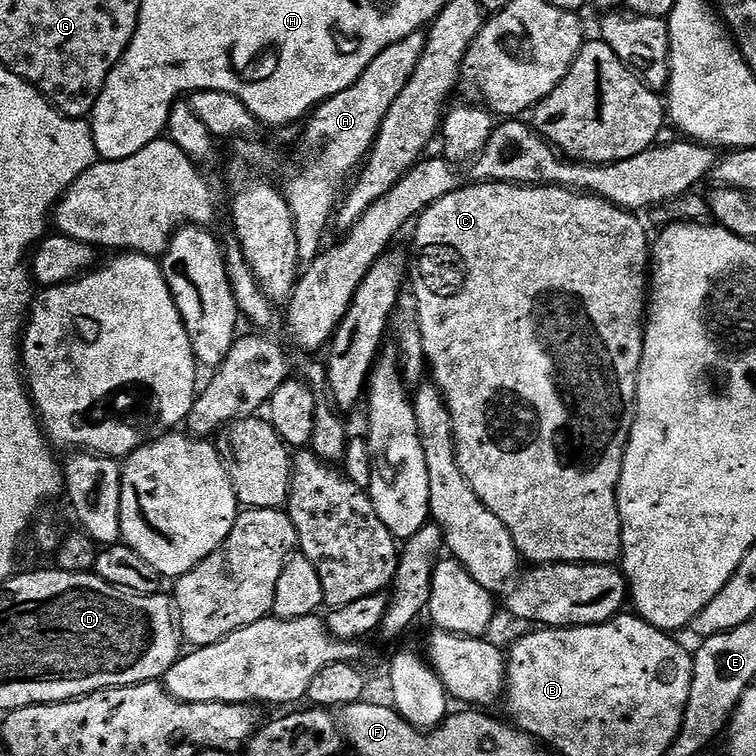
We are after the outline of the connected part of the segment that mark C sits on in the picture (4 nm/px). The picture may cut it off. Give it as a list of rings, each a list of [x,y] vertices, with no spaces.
[[[476,182],[471,186],[459,188],[454,194],[446,194],[446,198],[438,198],[430,207],[425,208],[415,221],[416,237],[410,247],[410,292],[417,300],[418,322],[421,326],[422,350],[427,367],[430,369],[431,379],[437,388],[444,394],[448,403],[450,416],[454,422],[454,442],[456,443],[456,457],[462,474],[478,494],[478,498],[498,518],[502,518],[502,526],[510,530],[510,538],[514,538],[516,549],[520,551],[529,565],[543,566],[545,564],[610,564],[615,565],[621,559],[624,543],[622,542],[622,526],[620,525],[620,511],[616,501],[618,482],[622,474],[624,451],[628,445],[628,435],[632,429],[632,419],[636,413],[636,383],[638,370],[644,353],[644,329],[646,327],[646,305],[650,300],[650,236],[644,229],[635,211],[620,208],[609,200],[600,196],[589,196],[586,192],[577,192],[571,188],[558,188],[555,186],[537,186],[534,184],[493,184],[491,182]]]

